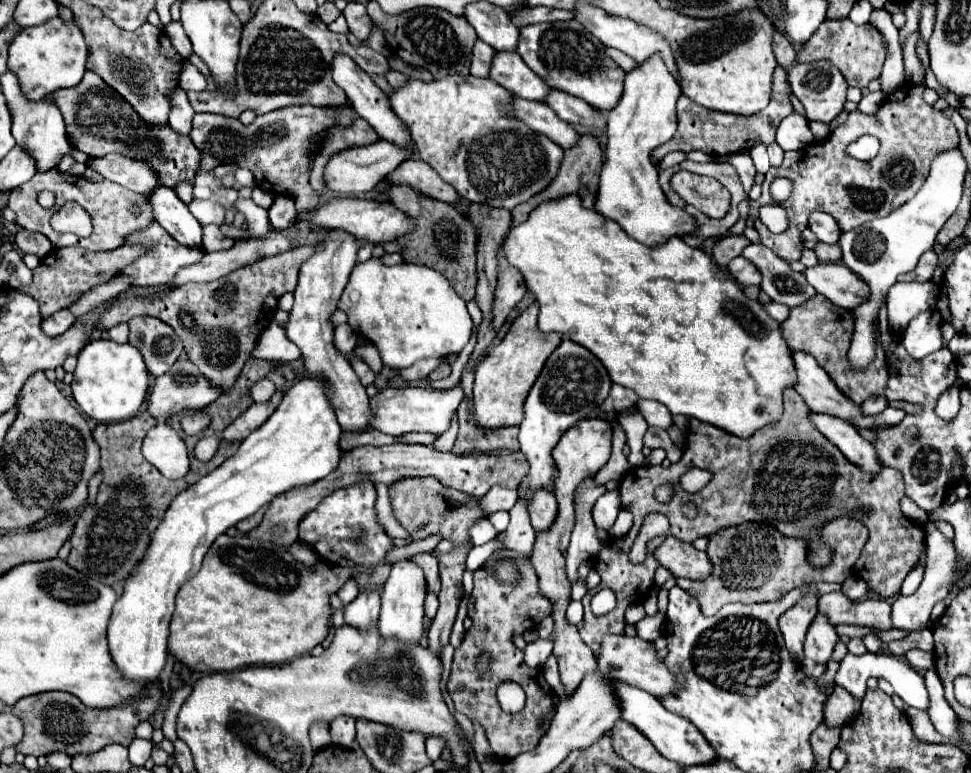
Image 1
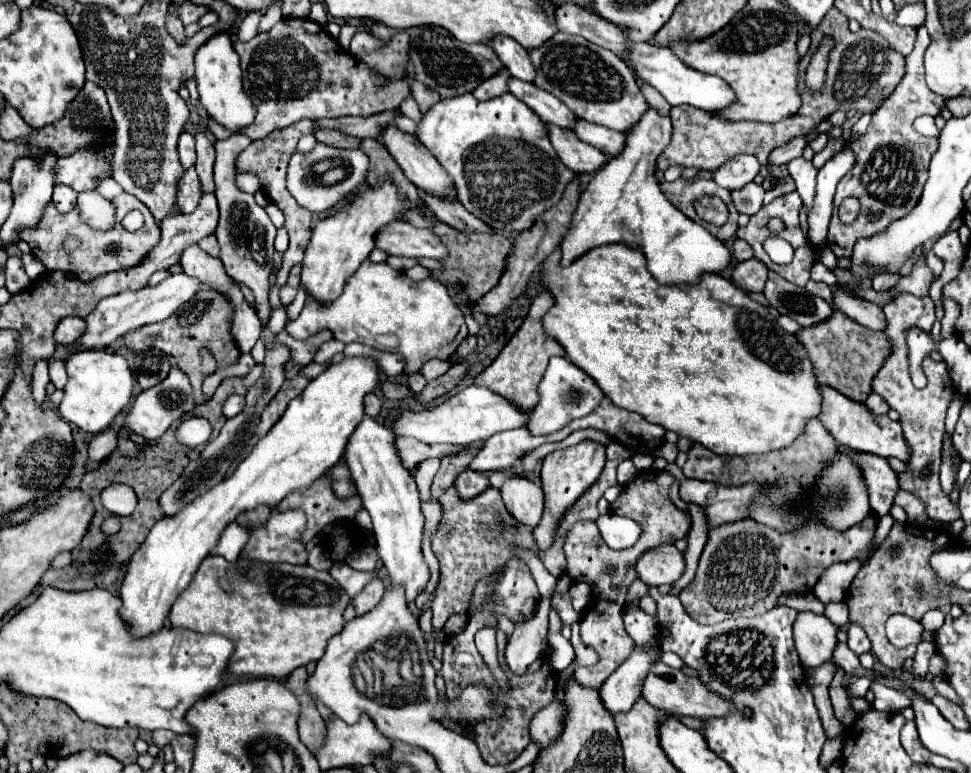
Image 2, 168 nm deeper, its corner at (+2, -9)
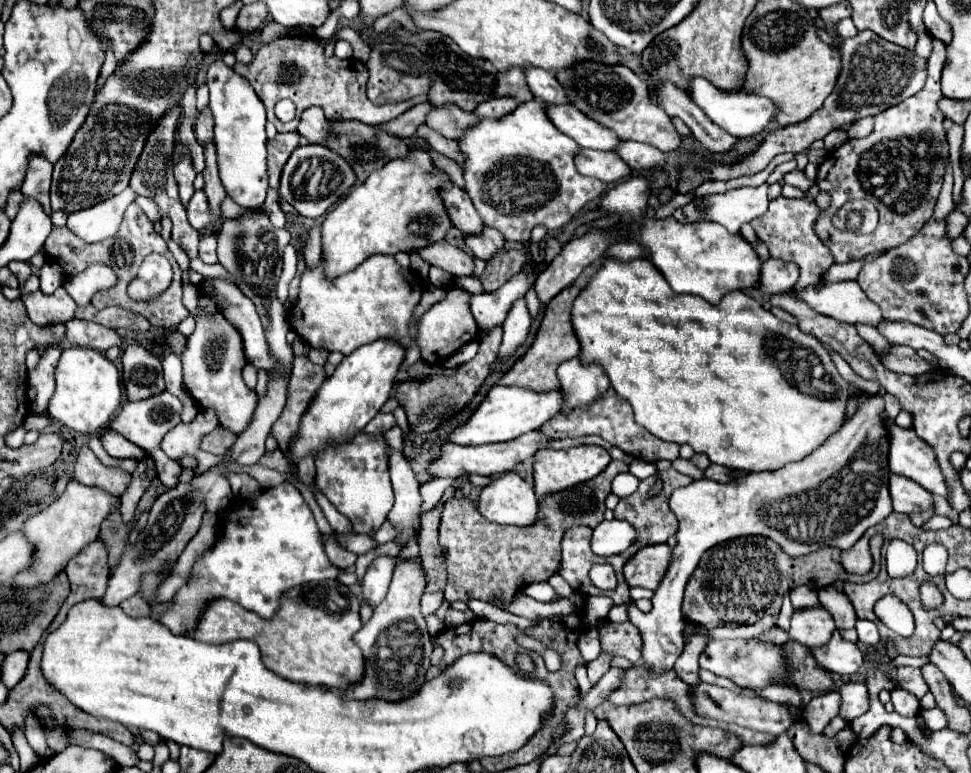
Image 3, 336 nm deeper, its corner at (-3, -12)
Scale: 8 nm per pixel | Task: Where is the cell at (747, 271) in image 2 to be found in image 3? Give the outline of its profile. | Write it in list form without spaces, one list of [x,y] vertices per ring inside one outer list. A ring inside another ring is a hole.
[[[768,258],[760,268],[760,292],[762,294],[774,294],[790,290],[798,280],[798,268],[796,264],[786,264],[782,260]]]

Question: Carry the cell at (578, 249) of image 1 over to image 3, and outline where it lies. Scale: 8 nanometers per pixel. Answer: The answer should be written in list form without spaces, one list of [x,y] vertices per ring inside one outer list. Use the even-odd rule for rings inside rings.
[[[604,258],[602,268],[592,276],[592,280],[580,290],[578,302],[572,304],[572,328],[574,334],[580,342],[580,360],[582,364],[600,364],[610,378],[612,388],[616,394],[626,400],[632,410],[634,410],[634,420],[650,430],[654,436],[662,440],[670,440],[676,444],[690,444],[694,452],[702,452],[710,458],[714,464],[728,466],[732,470],[778,470],[788,462],[798,462],[806,458],[810,452],[814,452],[830,434],[838,432],[844,412],[846,412],[846,402],[850,394],[854,394],[854,388],[838,374],[830,354],[826,348],[810,334],[804,334],[796,324],[788,324],[778,320],[770,310],[762,308],[754,298],[744,294],[742,290],[732,290],[728,292],[718,306],[706,302],[700,296],[692,294],[676,294],[664,280],[664,276],[656,270],[656,266],[648,258],[634,258],[628,262]]]

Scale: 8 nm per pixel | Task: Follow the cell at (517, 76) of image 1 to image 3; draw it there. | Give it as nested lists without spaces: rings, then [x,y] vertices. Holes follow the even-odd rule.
[[[544,104],[548,118],[554,122],[558,130],[574,138],[582,148],[592,150],[614,150],[618,144],[618,136],[602,124],[584,116],[572,104]]]

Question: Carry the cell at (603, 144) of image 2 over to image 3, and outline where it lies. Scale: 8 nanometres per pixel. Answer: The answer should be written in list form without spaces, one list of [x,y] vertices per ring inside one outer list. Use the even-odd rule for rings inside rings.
[[[618,140],[618,146],[614,150],[632,170],[646,170],[646,168],[662,168],[664,166],[664,154],[642,142],[634,140]]]

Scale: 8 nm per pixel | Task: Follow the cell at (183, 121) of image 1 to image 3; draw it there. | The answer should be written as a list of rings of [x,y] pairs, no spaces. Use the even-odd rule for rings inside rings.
[[[184,156],[176,166],[176,182],[178,182],[178,188],[180,188],[180,198],[182,202],[186,204],[186,200],[192,196],[194,192],[194,178],[196,178],[196,170],[194,170],[194,164],[192,164],[192,158],[190,156]]]

